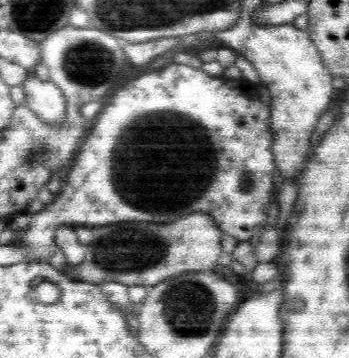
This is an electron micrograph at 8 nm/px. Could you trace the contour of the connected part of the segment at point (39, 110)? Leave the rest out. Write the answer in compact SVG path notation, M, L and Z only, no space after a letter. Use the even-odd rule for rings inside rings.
M29 71L22 87L25 91L24 105L44 122L59 124L65 118L65 95L54 81L42 81L34 71Z

